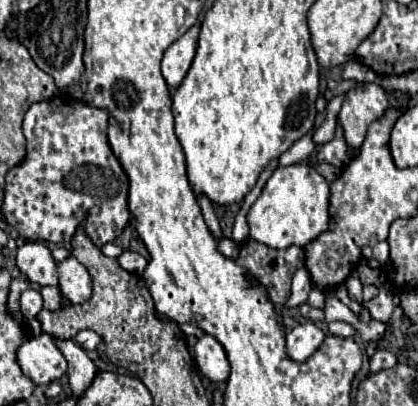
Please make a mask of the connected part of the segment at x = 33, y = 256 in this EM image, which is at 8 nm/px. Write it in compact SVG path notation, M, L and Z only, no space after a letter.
M26 242L22 248L18 248L16 266L20 268L24 276L28 276L30 282L40 284L40 286L58 288L56 262L52 260L48 246L40 242Z

